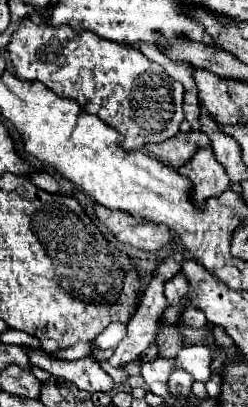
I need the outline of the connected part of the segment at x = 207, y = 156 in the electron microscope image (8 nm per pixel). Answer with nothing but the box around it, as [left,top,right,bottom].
[178,147,230,205]

